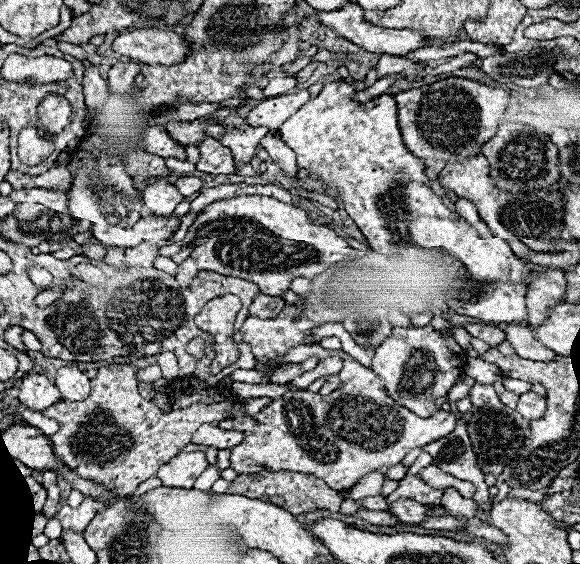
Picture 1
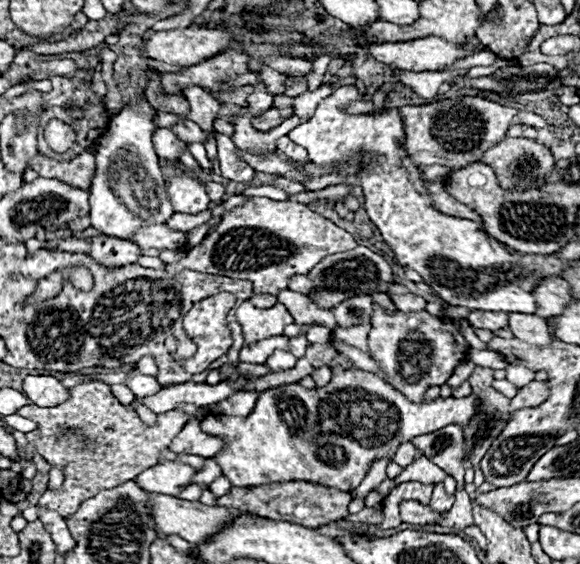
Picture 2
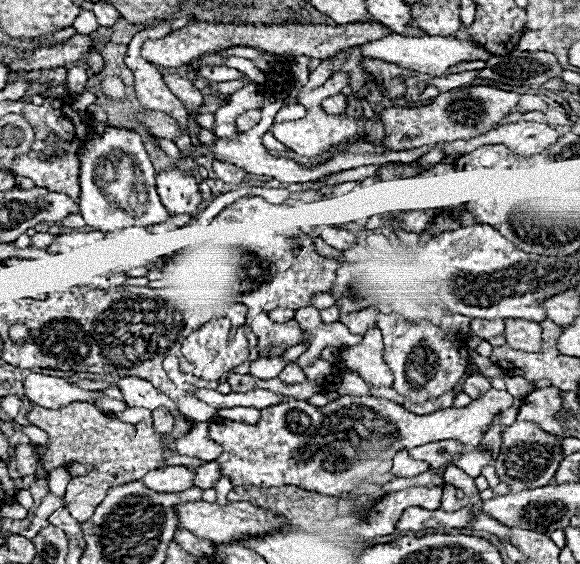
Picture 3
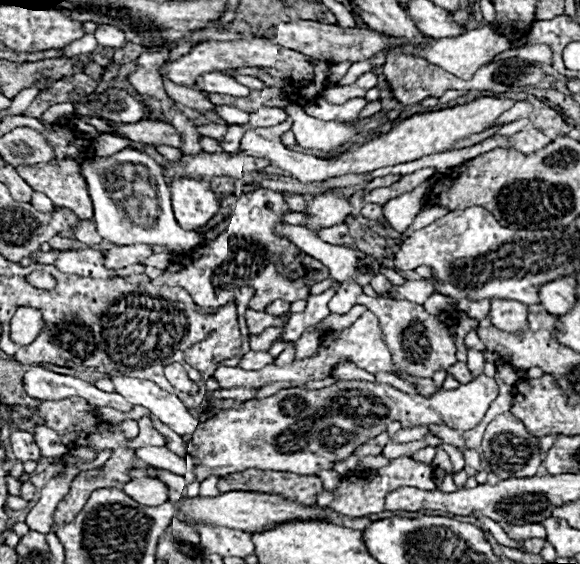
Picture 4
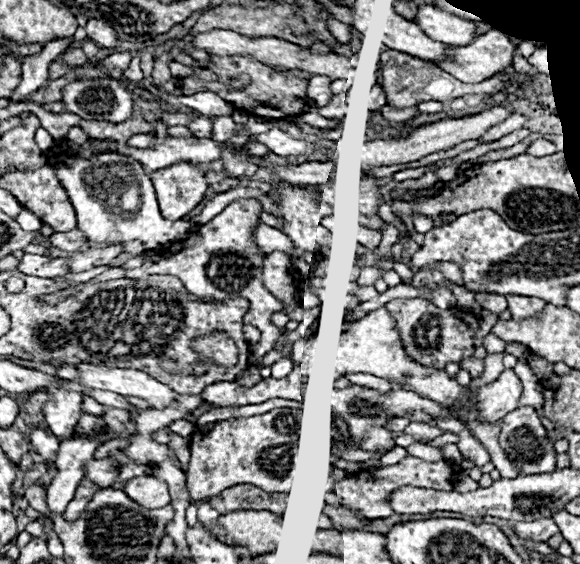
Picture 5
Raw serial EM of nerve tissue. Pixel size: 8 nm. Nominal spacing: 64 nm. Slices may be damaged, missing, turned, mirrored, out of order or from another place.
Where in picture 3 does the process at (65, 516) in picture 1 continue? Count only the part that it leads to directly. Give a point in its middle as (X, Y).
(82, 434)

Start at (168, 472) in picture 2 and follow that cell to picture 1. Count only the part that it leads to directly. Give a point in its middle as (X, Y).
(182, 471)

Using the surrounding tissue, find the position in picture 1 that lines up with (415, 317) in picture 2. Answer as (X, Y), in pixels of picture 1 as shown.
(422, 326)

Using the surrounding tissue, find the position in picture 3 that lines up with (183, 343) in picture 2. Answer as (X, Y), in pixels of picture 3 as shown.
(181, 362)

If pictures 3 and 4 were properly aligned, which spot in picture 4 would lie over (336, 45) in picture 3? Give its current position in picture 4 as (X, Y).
(367, 49)

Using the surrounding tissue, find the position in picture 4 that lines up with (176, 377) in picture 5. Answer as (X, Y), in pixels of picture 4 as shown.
(181, 387)

